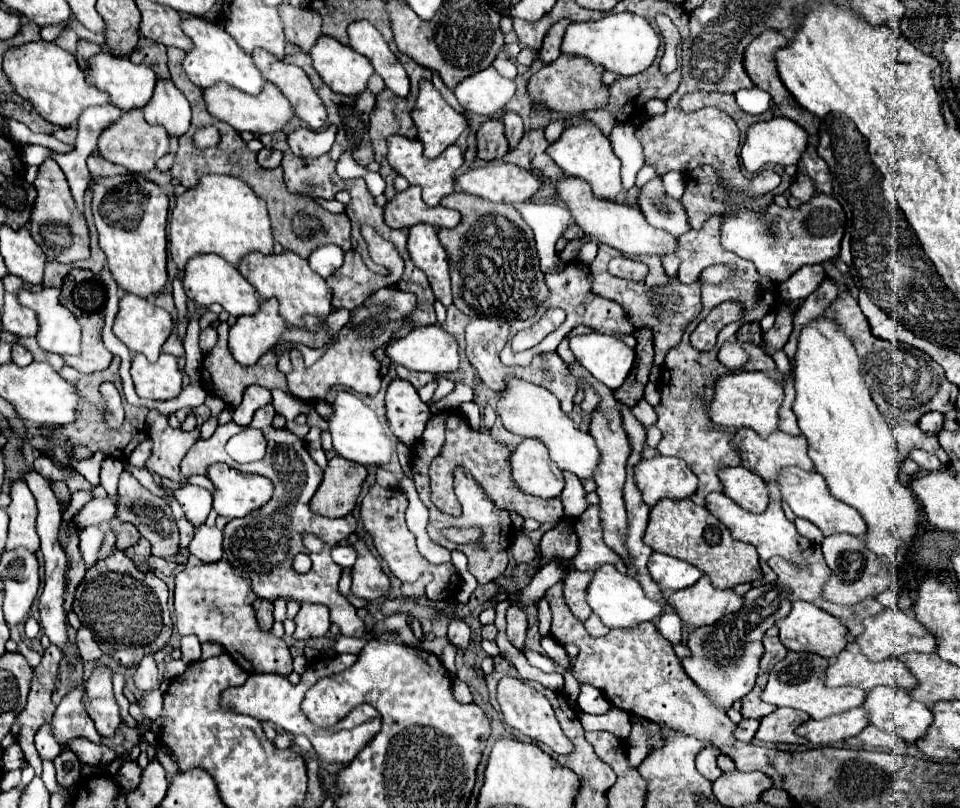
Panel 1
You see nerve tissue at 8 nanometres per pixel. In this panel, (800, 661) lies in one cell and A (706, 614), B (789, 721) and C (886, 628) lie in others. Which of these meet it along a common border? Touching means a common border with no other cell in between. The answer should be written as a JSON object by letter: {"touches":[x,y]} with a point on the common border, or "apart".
{"A":"apart","B":{"touches":[795,709]},"C":"apart"}

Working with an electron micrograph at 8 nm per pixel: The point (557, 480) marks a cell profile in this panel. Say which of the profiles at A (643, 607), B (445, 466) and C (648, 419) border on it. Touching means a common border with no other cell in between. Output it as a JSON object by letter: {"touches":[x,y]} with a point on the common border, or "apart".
{"A":"apart","B":{"touches":[518,486]},"C":"apart"}

